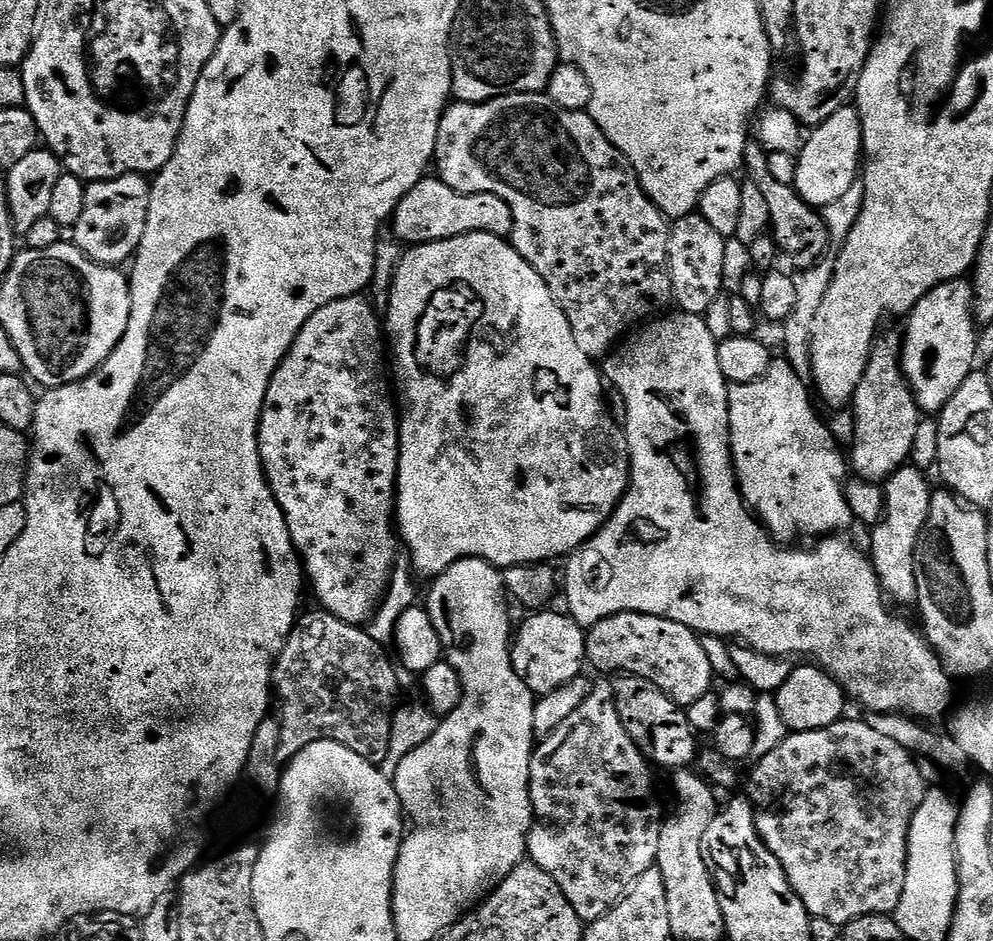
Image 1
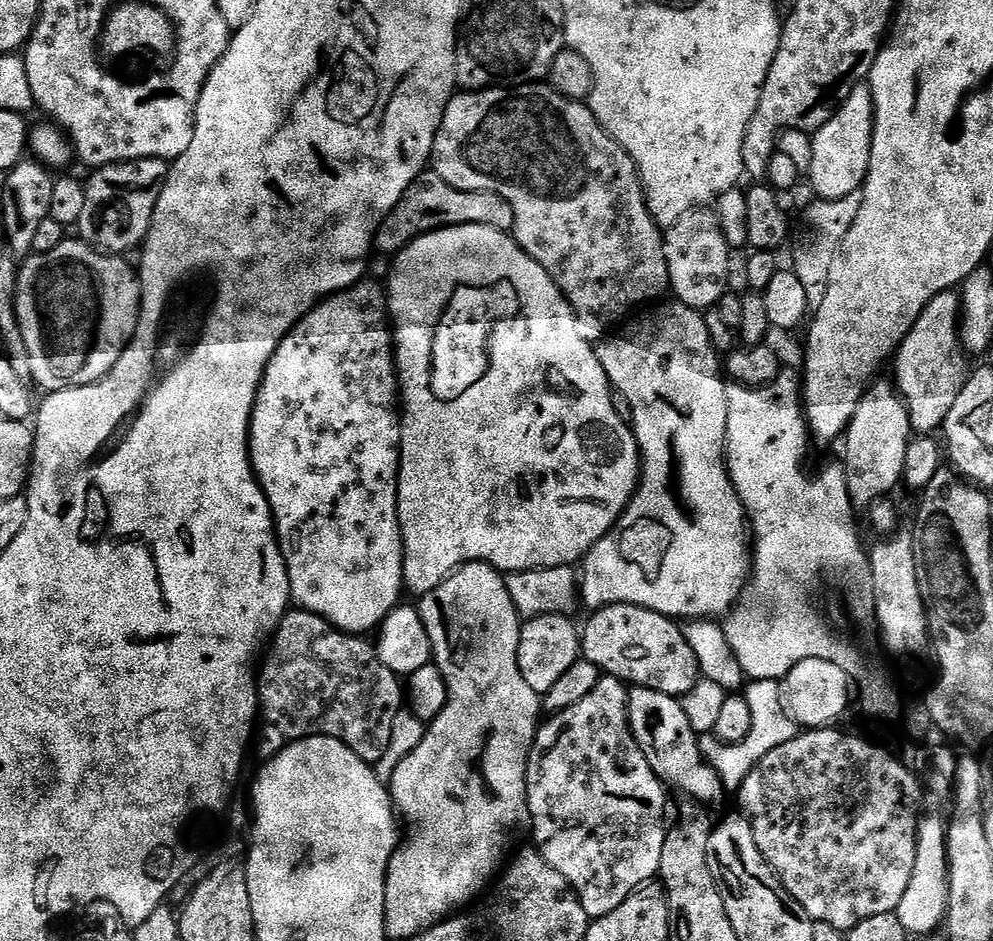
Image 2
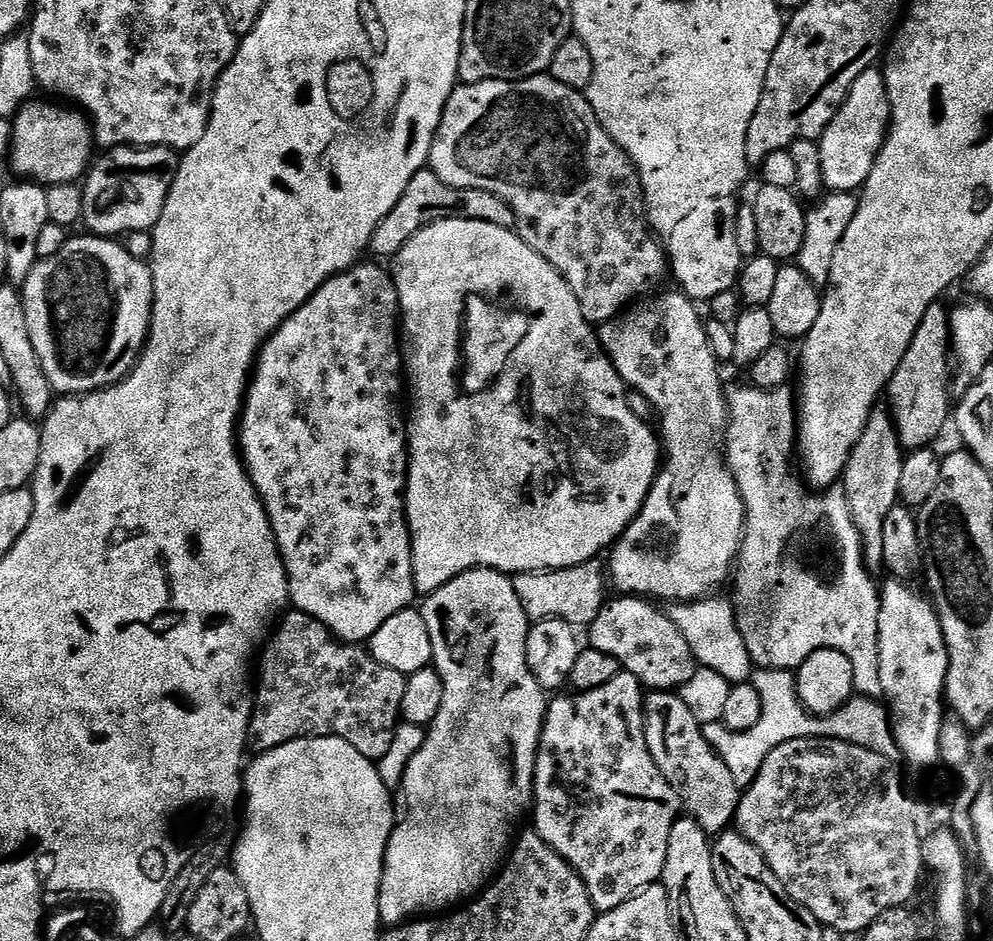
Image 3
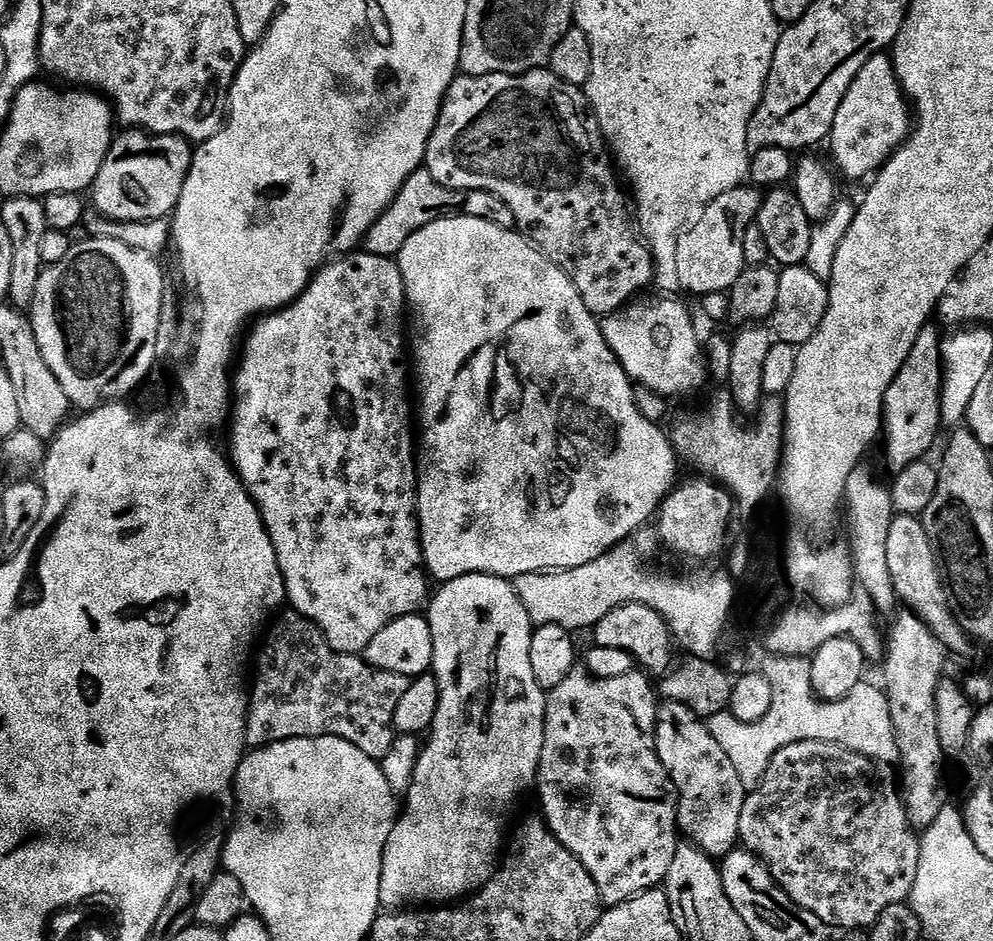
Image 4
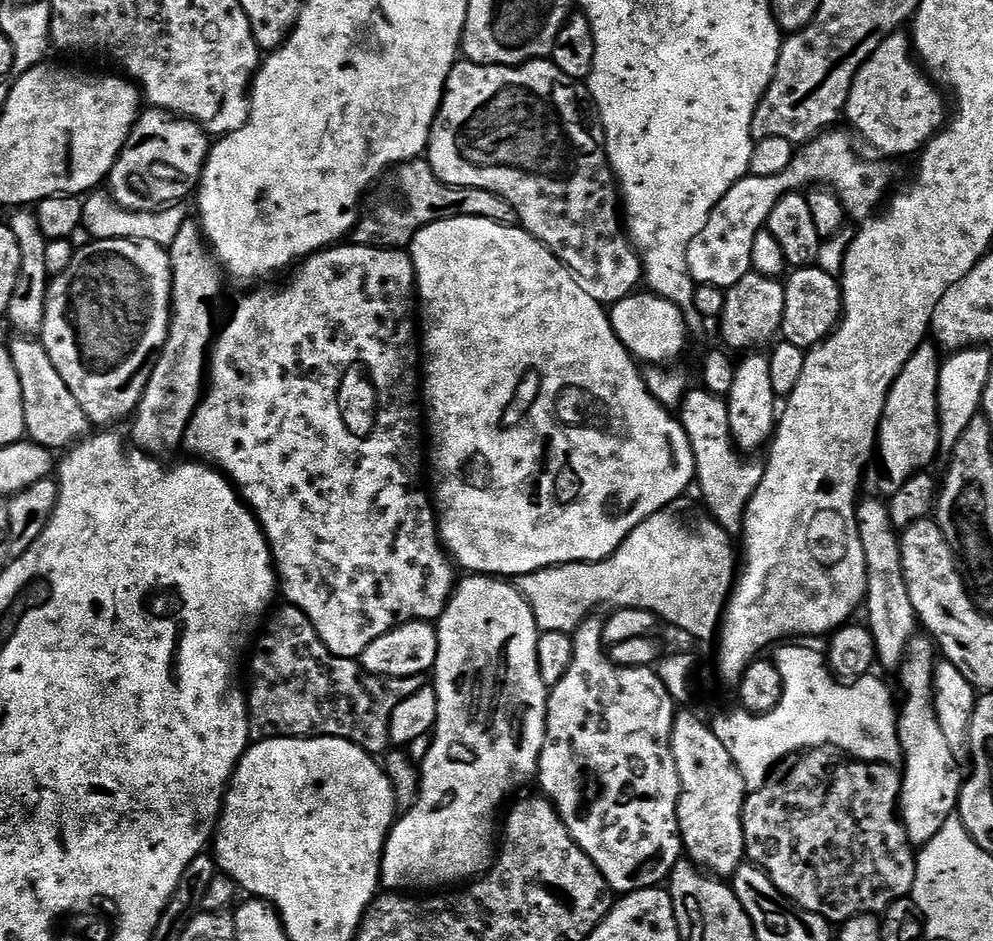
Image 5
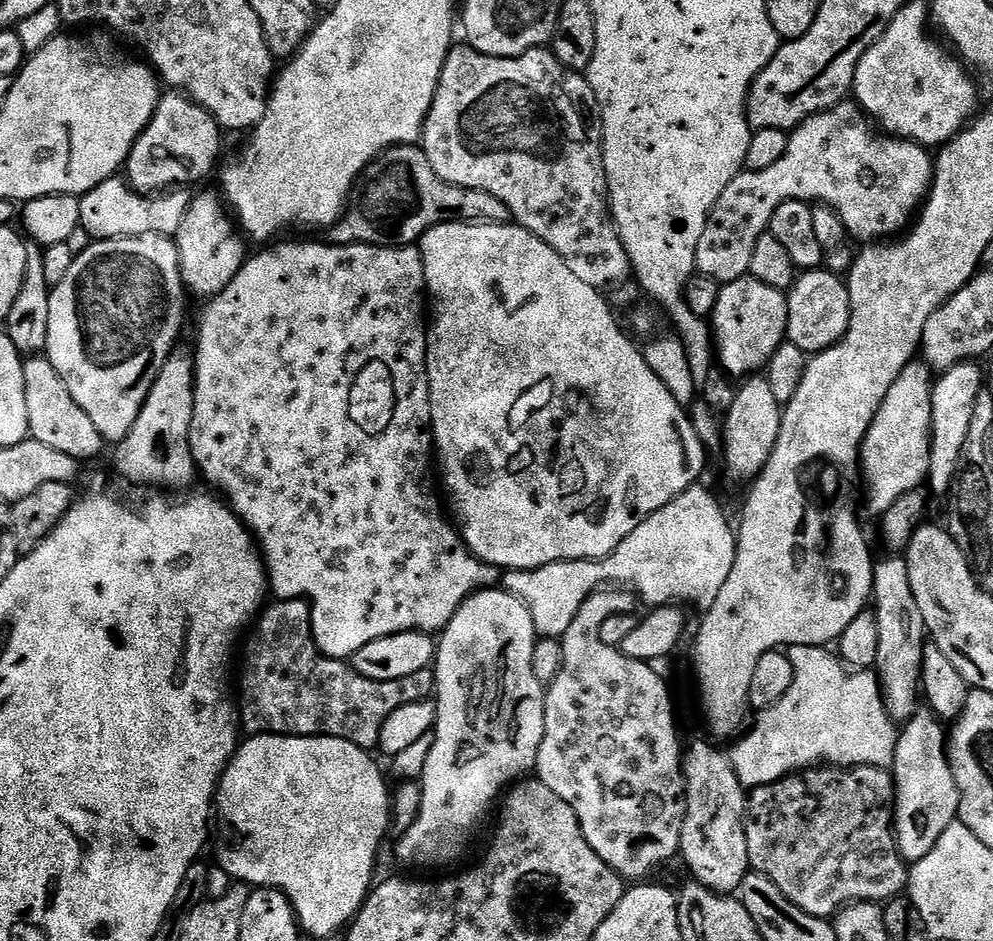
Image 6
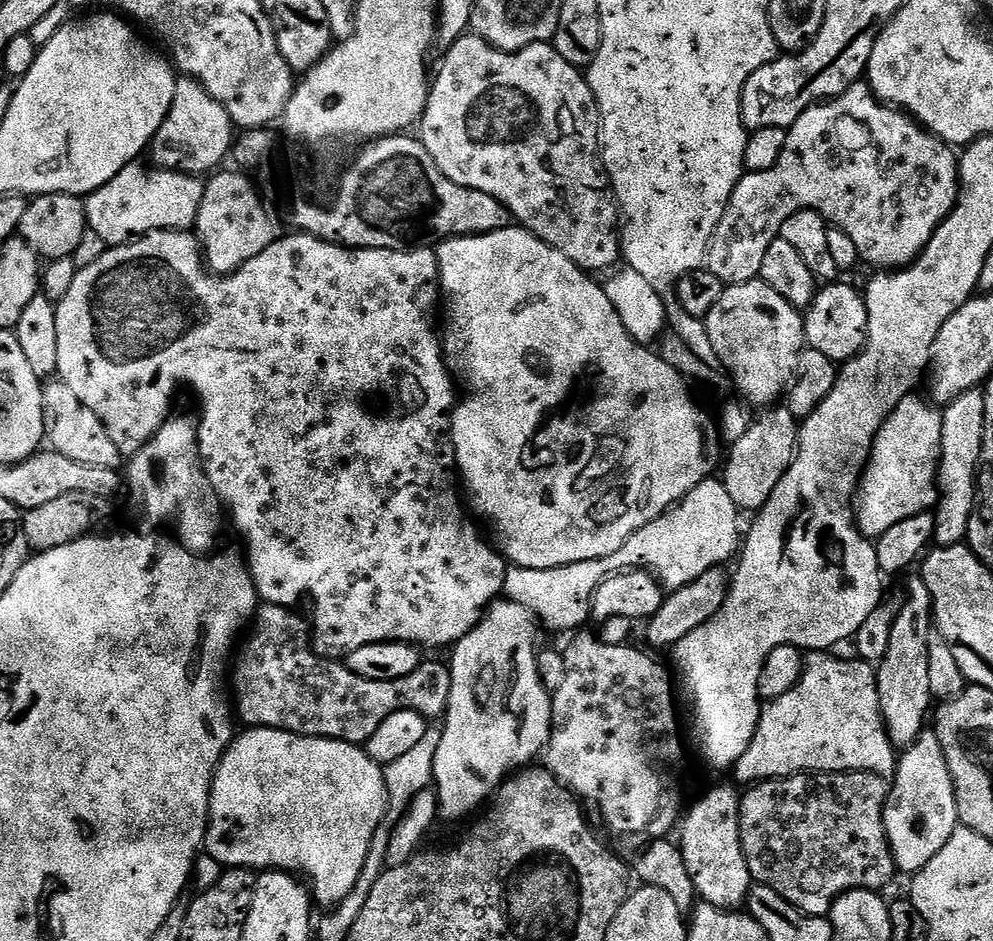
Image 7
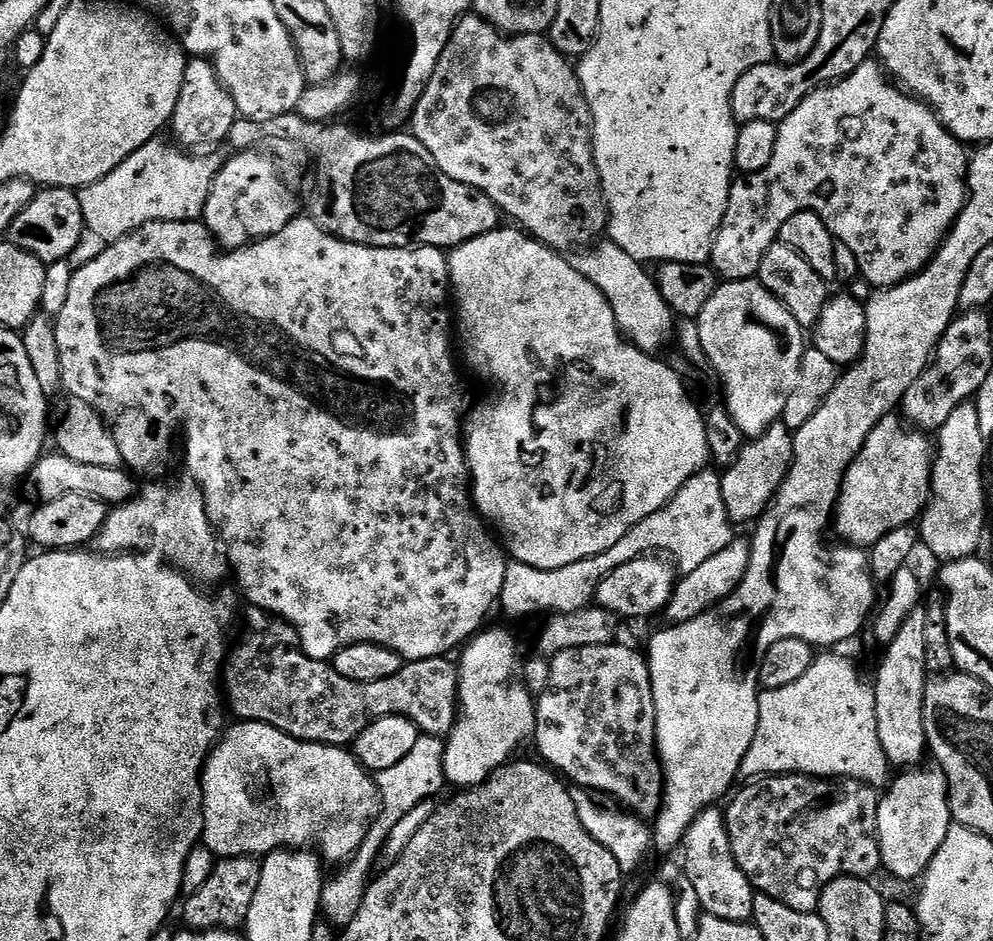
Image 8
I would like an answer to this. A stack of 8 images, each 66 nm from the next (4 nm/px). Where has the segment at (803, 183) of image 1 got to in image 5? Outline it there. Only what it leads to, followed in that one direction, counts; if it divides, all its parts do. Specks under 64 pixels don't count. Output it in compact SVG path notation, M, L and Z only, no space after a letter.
M897 30L887 36L878 50L866 58L848 95L846 120L852 123L851 131L857 137L860 135L874 151L881 152L884 158L919 153L946 123L945 97L922 71L914 59L909 37L902 33Z

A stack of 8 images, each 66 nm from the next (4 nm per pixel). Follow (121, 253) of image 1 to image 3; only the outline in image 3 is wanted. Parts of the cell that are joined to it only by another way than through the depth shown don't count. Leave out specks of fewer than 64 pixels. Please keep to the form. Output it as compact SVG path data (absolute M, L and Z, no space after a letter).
M110 148L89 167L84 189L83 227L93 236L127 238L133 234L148 234L162 218L168 192L180 168L177 149Z

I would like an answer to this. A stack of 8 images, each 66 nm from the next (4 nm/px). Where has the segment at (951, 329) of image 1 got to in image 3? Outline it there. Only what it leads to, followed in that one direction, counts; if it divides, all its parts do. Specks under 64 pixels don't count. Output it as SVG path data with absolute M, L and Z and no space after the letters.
M940 302L934 303L930 310L926 310L926 314L922 314L922 322L918 322L914 342L910 342L910 350L906 350L886 389L887 399L892 399L890 415L896 425L900 447L905 450L935 445L940 431L950 424L948 388L950 392L950 381L954 376L954 368L950 363L952 331L948 321L949 309L944 309L942 305Z

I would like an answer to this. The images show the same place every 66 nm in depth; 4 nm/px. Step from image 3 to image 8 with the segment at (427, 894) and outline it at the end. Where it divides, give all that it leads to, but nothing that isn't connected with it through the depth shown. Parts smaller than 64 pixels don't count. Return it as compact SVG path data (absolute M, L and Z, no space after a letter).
M490 628L473 636L459 653L459 715L444 745L444 779L449 785L457 784L457 789L460 790L477 788L479 784L485 784L496 773L497 768L509 763L517 755L515 752L527 740L529 743L533 739L536 731L536 700L528 691L526 672L522 667L522 660L520 664L519 654L516 653L516 640L504 628Z

